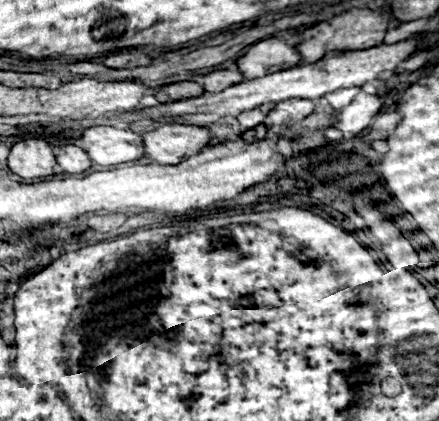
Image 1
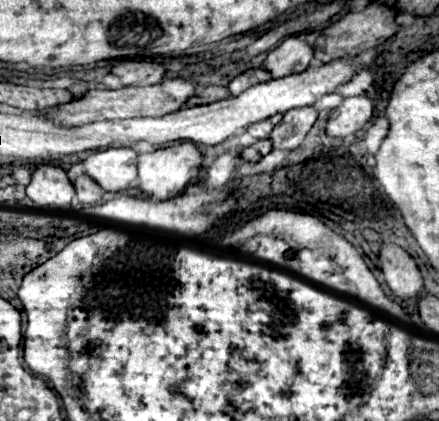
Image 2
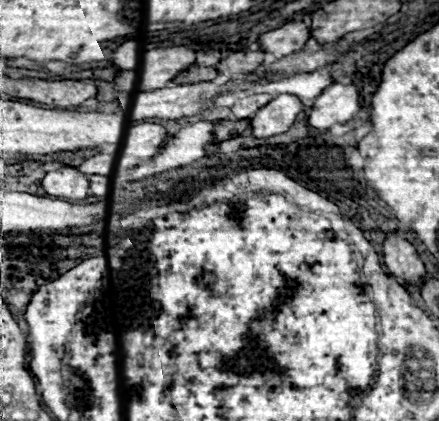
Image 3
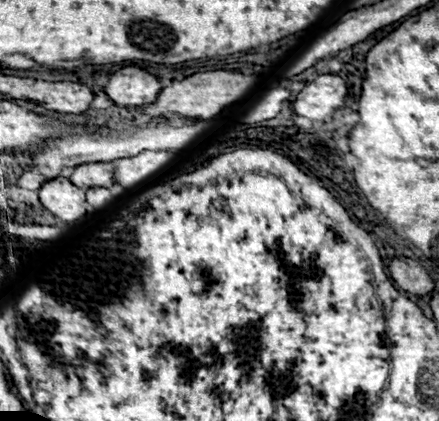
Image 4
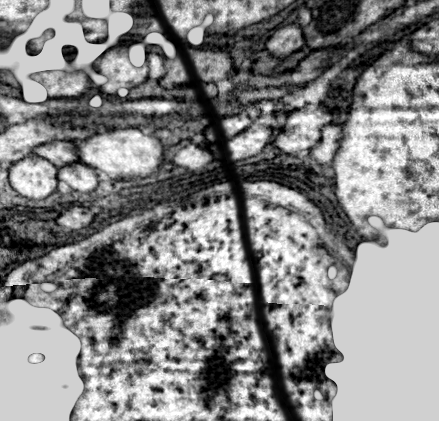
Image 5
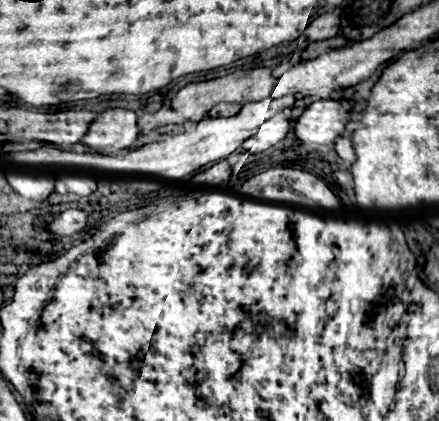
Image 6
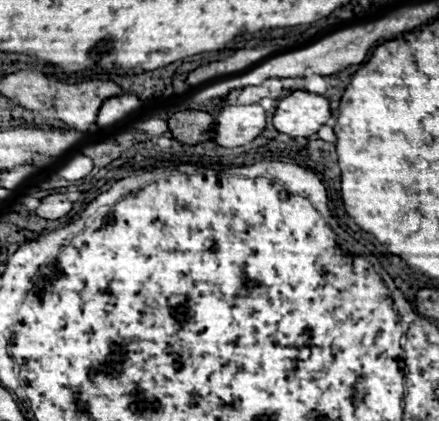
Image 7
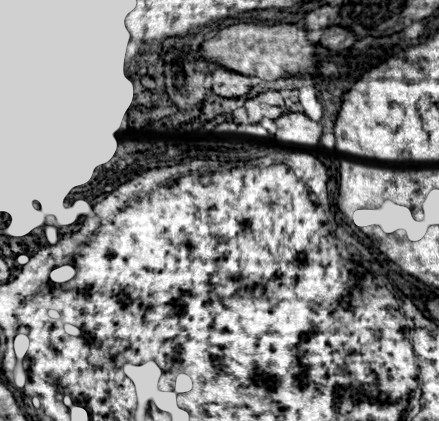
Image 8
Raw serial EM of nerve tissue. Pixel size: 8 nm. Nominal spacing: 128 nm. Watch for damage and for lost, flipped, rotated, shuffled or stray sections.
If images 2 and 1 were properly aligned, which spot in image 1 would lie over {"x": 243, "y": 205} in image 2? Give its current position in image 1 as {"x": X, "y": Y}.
{"x": 243, "y": 185}

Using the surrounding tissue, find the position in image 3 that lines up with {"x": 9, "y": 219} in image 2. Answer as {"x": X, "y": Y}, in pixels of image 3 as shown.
{"x": 16, "y": 237}

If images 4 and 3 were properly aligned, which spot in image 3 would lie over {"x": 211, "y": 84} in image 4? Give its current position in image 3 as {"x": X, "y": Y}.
{"x": 172, "y": 54}

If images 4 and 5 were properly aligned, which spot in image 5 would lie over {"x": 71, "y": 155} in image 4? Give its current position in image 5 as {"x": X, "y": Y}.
{"x": 53, "y": 135}

